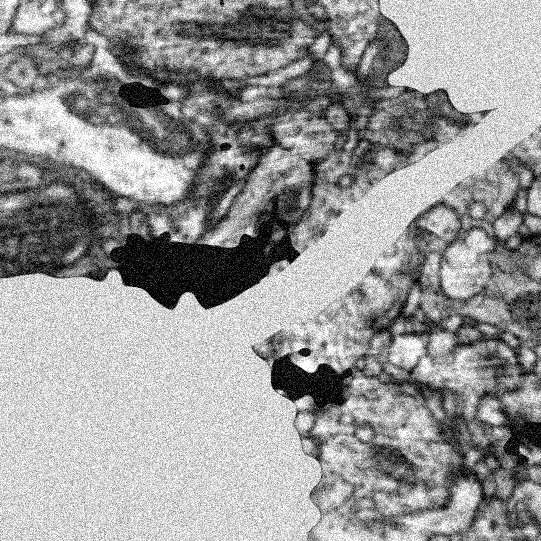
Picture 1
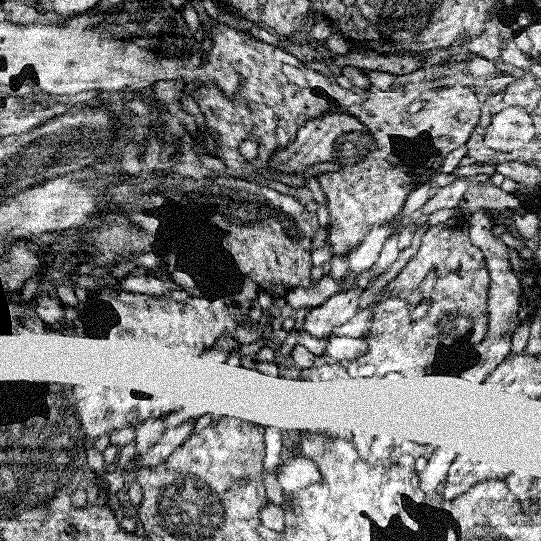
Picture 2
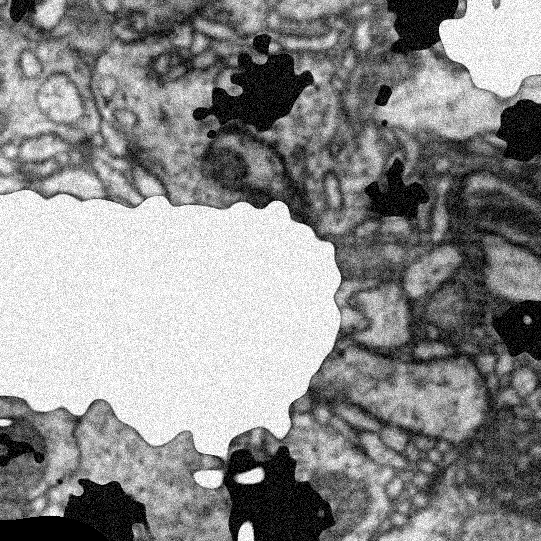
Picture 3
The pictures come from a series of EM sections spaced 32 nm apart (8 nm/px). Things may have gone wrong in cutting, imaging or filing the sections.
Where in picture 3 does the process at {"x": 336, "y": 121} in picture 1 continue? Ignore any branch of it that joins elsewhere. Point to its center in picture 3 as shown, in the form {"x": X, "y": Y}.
{"x": 162, "y": 64}

